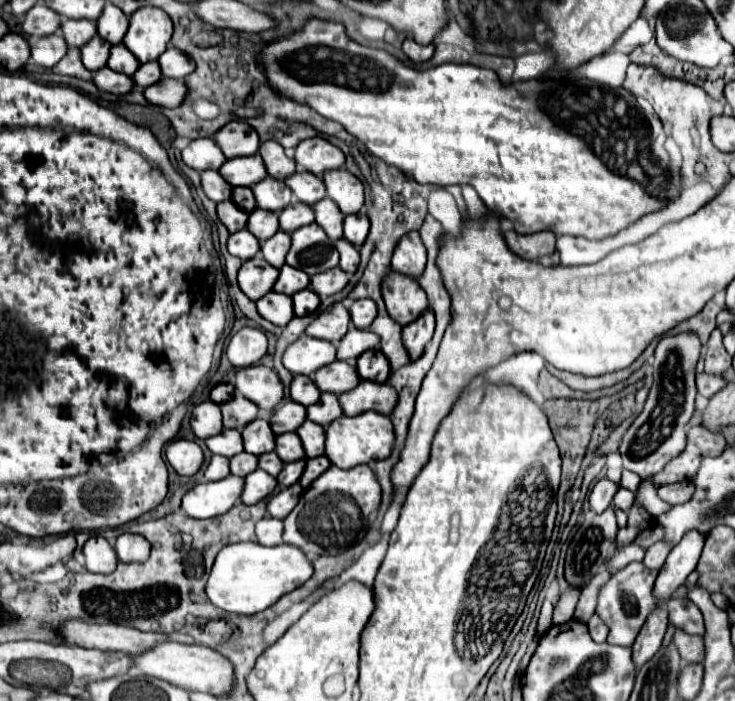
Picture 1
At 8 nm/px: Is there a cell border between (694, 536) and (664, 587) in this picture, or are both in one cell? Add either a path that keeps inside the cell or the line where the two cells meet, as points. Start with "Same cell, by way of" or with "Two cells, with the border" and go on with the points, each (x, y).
Same cell, by way of (680, 567)

